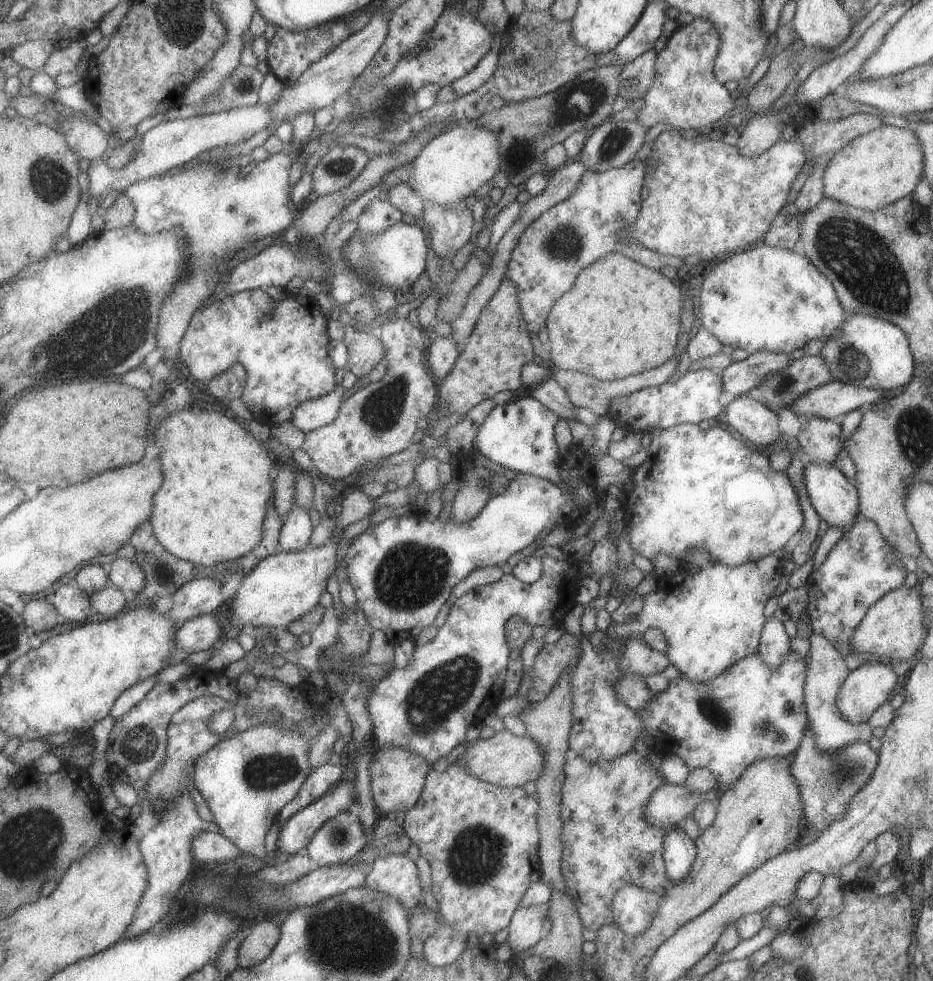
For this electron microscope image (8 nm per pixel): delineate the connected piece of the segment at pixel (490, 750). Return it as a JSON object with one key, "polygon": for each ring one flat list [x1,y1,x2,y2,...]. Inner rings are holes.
{"polygon":[[507,729,488,739,480,736,471,741,459,758,473,776,500,787,525,787,528,782,542,777,544,769,544,756,538,742,528,735,522,737]]}

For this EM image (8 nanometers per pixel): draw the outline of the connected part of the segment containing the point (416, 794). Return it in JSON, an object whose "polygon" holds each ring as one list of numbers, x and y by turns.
{"polygon":[[400,747,377,750,372,765,374,797,382,815,394,810,406,813,419,802,432,766,422,756]]}

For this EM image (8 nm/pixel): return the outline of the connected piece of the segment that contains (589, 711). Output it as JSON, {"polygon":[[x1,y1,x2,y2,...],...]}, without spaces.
{"polygon":[[582,638,580,640,580,658,581,660,575,664,576,675,572,680,574,686,574,723,570,734,570,748,577,756,592,763,617,759,618,756,625,755,627,751,631,750,635,736,642,730,642,720,639,720,638,713,634,709,627,708,627,705,619,701,618,697,614,695,612,684,619,675,623,675,618,670,616,652,605,650,597,652,587,639]]}

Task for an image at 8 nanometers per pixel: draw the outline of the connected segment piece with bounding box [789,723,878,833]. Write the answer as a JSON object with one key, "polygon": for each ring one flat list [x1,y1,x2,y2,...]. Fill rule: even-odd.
{"polygon":[[804,724,802,739,799,741,789,765,791,778,795,781,802,802,802,813,806,826,811,826,813,830,820,833,828,824,843,816,847,805,858,790,871,778,878,763,878,752,874,752,867,741,851,741,841,748,832,751,820,751,814,732,810,729,810,724]]}

